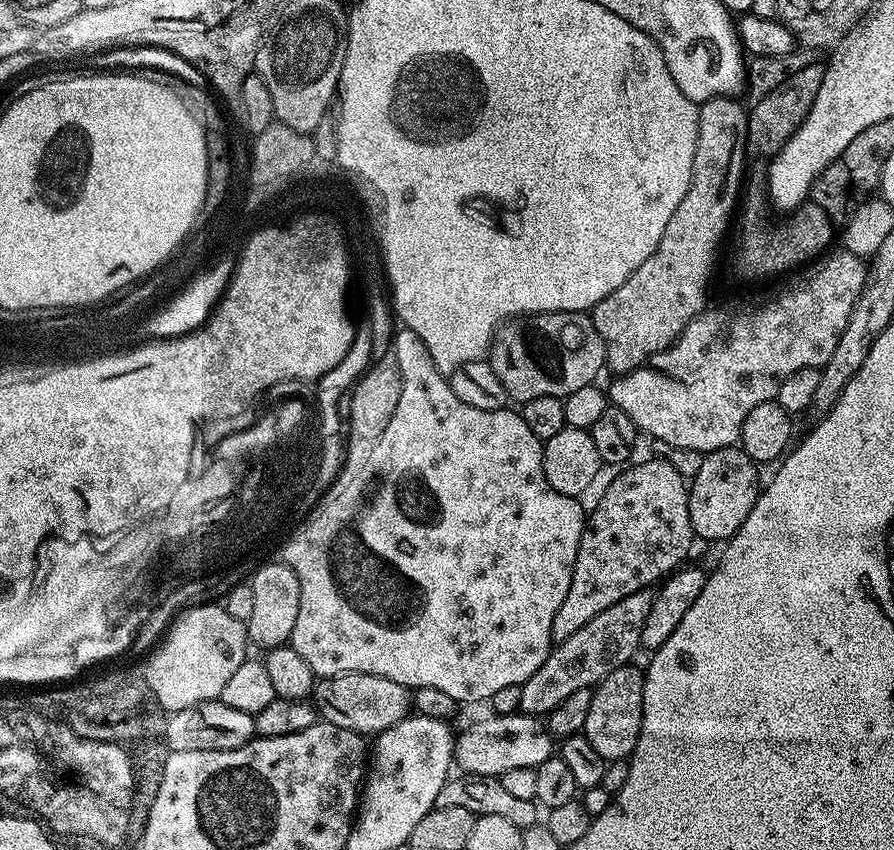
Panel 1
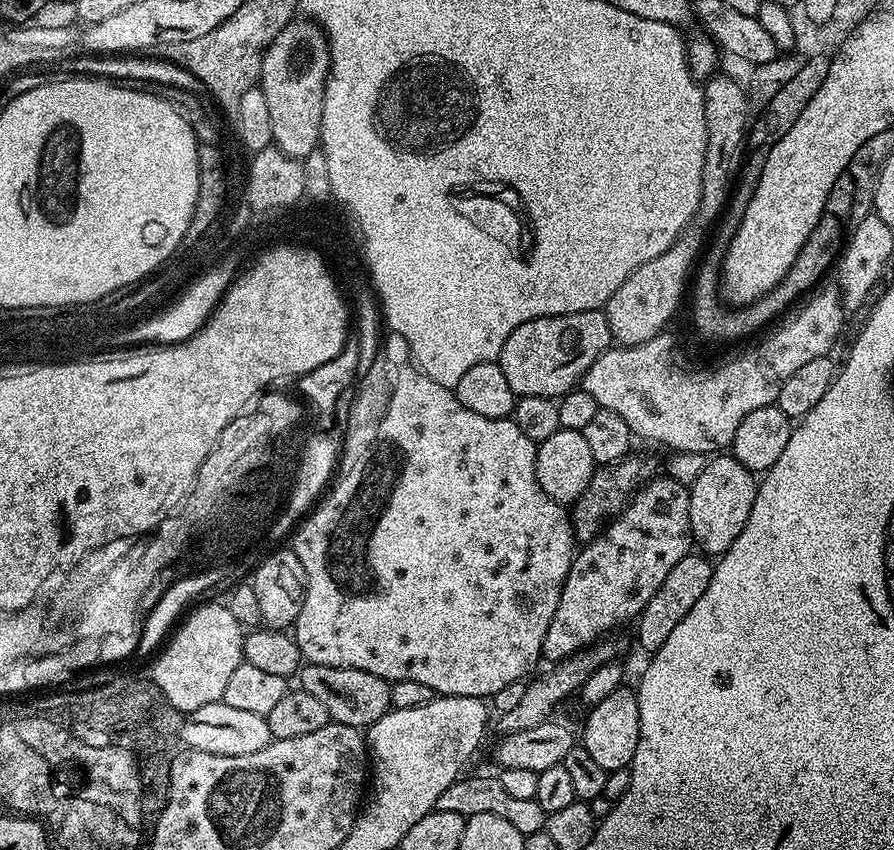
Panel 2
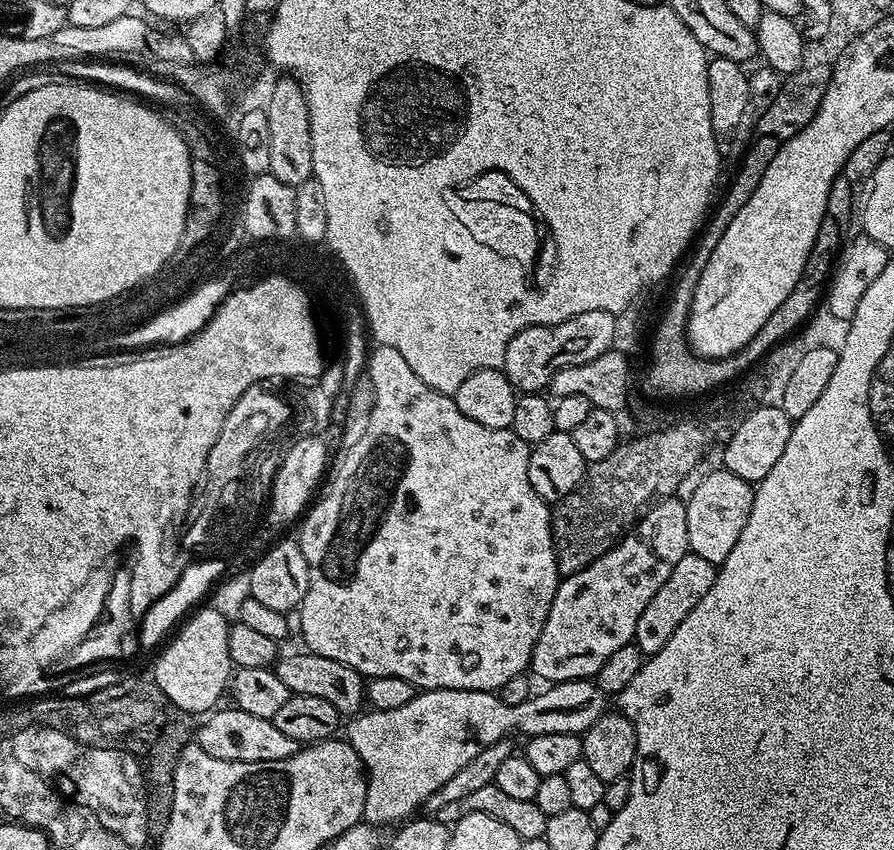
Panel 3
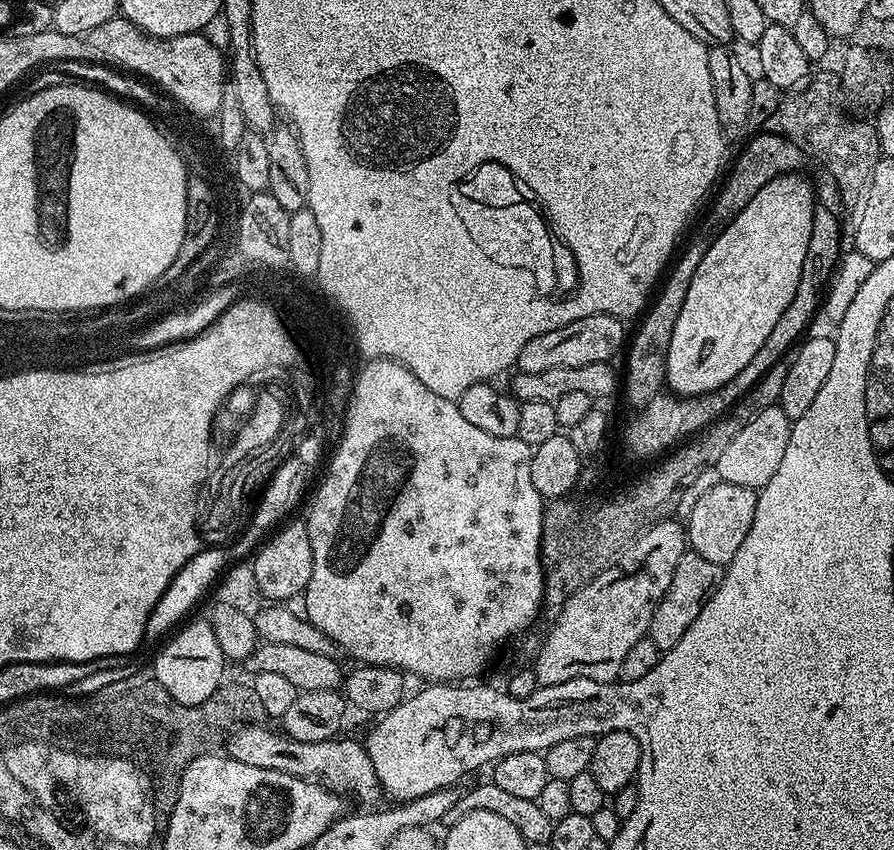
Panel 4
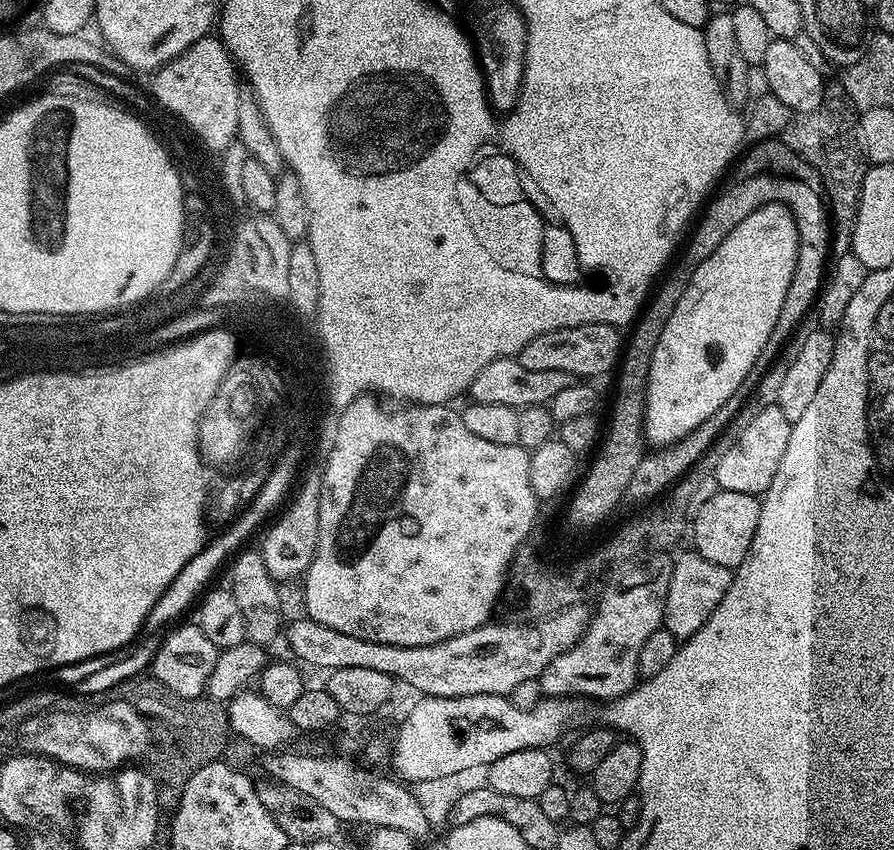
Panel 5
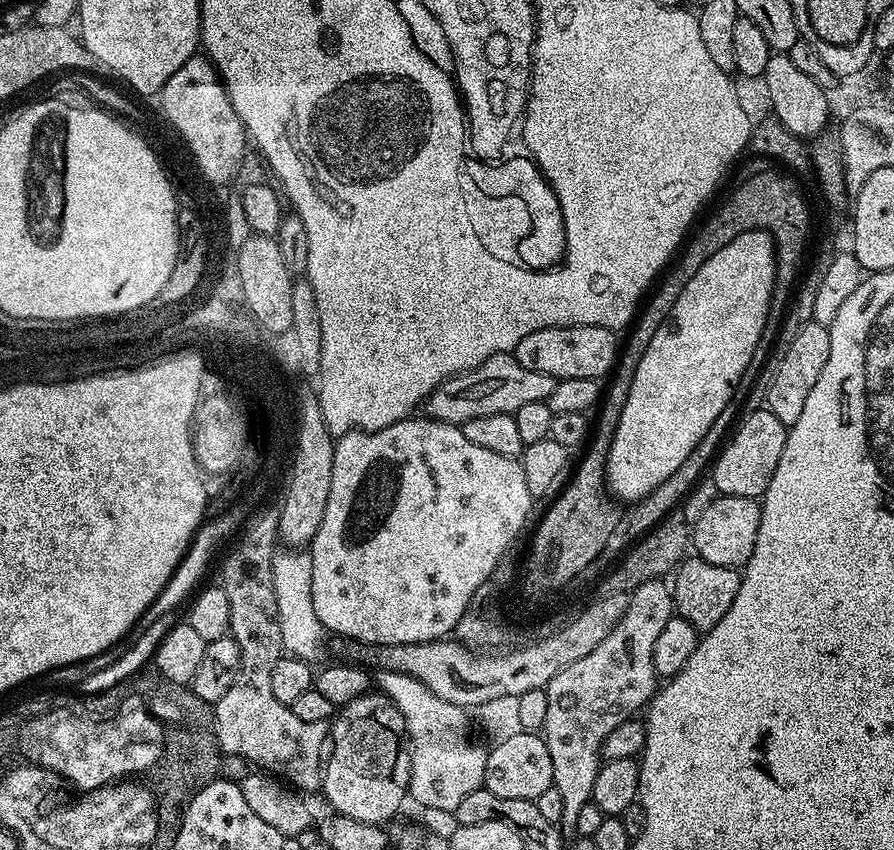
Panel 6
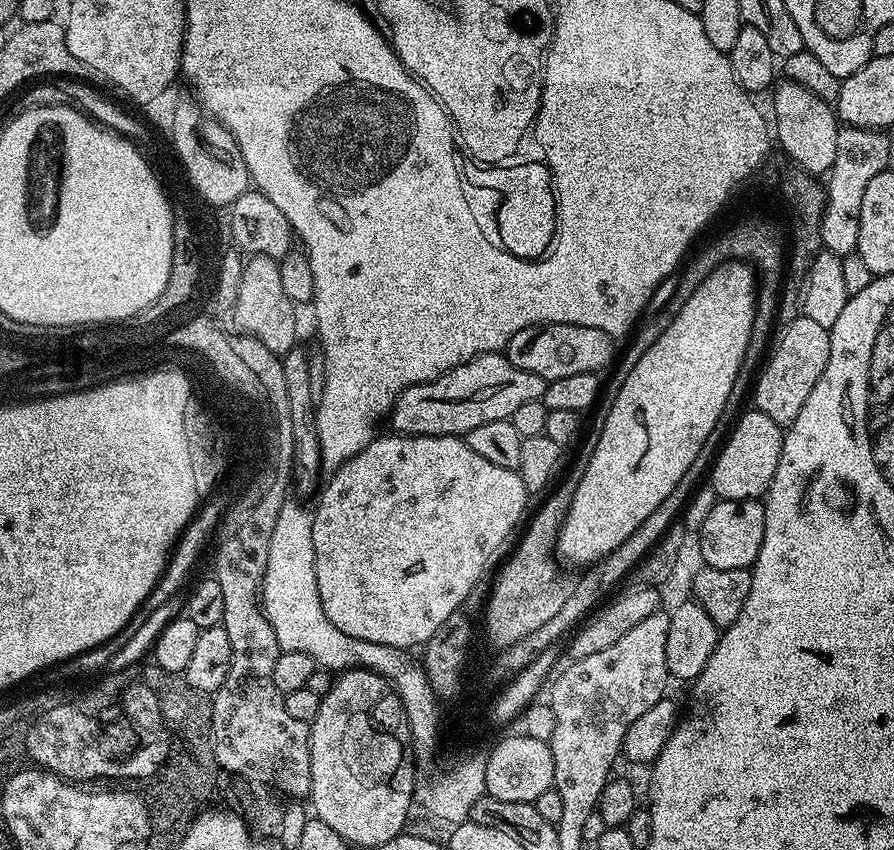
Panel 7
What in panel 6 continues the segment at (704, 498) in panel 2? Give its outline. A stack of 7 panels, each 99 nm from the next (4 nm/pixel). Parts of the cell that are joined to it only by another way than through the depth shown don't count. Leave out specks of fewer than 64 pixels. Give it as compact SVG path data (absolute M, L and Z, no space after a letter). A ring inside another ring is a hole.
M717 495L716 500L702 510L702 518L691 525L690 544L695 555L706 562L714 562L714 566L743 569L750 554L754 554L754 542L758 542L760 505L761 501L751 496Z

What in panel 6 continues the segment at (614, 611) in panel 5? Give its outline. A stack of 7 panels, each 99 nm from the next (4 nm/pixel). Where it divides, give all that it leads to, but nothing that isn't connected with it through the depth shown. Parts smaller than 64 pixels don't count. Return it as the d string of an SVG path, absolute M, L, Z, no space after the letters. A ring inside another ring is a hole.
M663 579L651 580L633 590L618 626L614 626L586 658L570 662L570 666L554 674L548 684L550 707L546 710L542 735L554 766L552 787L562 793L564 809L560 824L565 829L575 829L578 810L592 799L594 778L598 778L606 738L610 738L611 731L618 730L622 722L633 719L639 708L640 711L647 709L648 701L658 691L654 642L674 615L672 590L664 583Z

